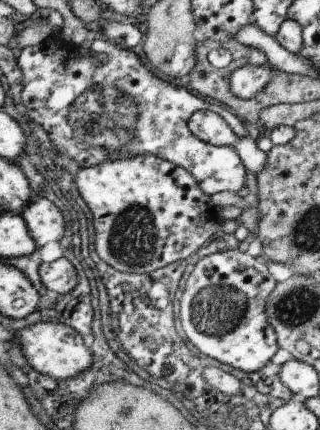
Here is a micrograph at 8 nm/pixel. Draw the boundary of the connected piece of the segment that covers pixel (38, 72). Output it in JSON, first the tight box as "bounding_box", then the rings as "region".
{"bounding_box":[17,35,254,196],"region":[[[60,35],[50,37],[39,44],[34,44],[33,46],[28,46],[17,50],[17,64],[23,75],[23,87],[20,93],[20,102],[25,107],[25,117],[27,119],[32,119],[32,121],[35,121],[38,125],[42,125],[46,133],[48,133],[49,140],[53,143],[53,147],[55,147],[62,155],[70,157],[72,161],[76,161],[80,167],[84,168],[100,165],[104,163],[104,161],[106,161],[106,163],[114,161],[115,157],[118,159],[124,159],[125,157],[135,158],[136,156],[145,156],[146,154],[153,155],[159,157],[160,159],[166,160],[167,162],[173,163],[174,165],[185,169],[188,173],[191,173],[197,181],[198,187],[207,196],[214,195],[214,193],[218,193],[219,191],[234,191],[234,193],[236,193],[237,191],[240,191],[242,187],[246,186],[244,184],[246,183],[246,169],[245,165],[242,163],[242,160],[239,158],[238,152],[230,146],[213,146],[208,144],[205,141],[198,139],[188,127],[188,120],[191,115],[194,115],[194,113],[198,110],[206,110],[207,112],[217,113],[230,126],[230,129],[232,129],[236,135],[245,136],[249,132],[254,132],[246,129],[243,121],[240,121],[236,114],[232,114],[230,110],[224,109],[224,107],[221,107],[220,104],[214,101],[208,101],[206,99],[196,97],[196,95],[190,93],[189,89],[176,86],[156,77],[156,75],[150,71],[150,67],[147,64],[140,62],[140,56],[133,50],[123,48],[122,46],[116,45],[114,42],[106,39],[94,39],[89,49],[92,53],[107,53],[107,63],[95,65],[93,62],[94,57],[77,54],[73,45],[62,41]]]}

